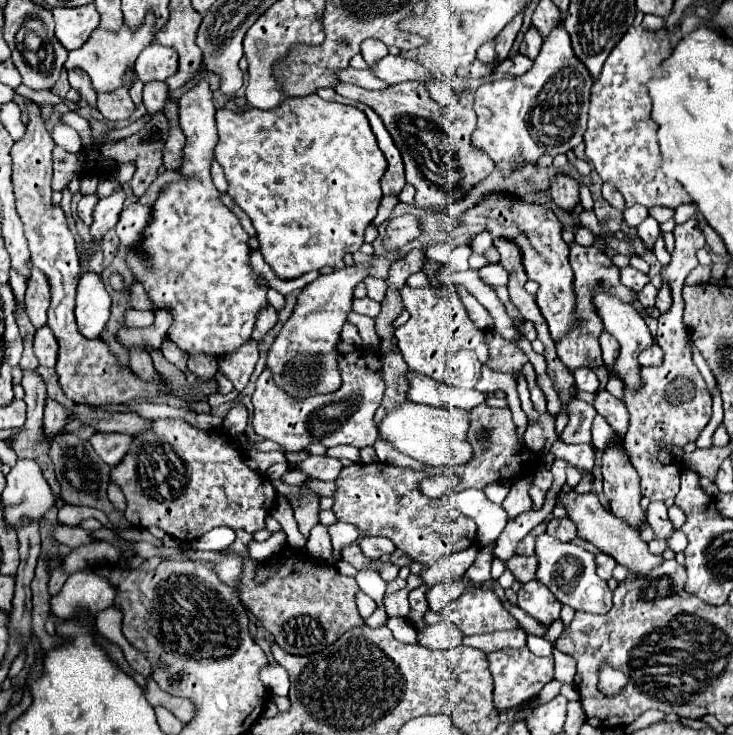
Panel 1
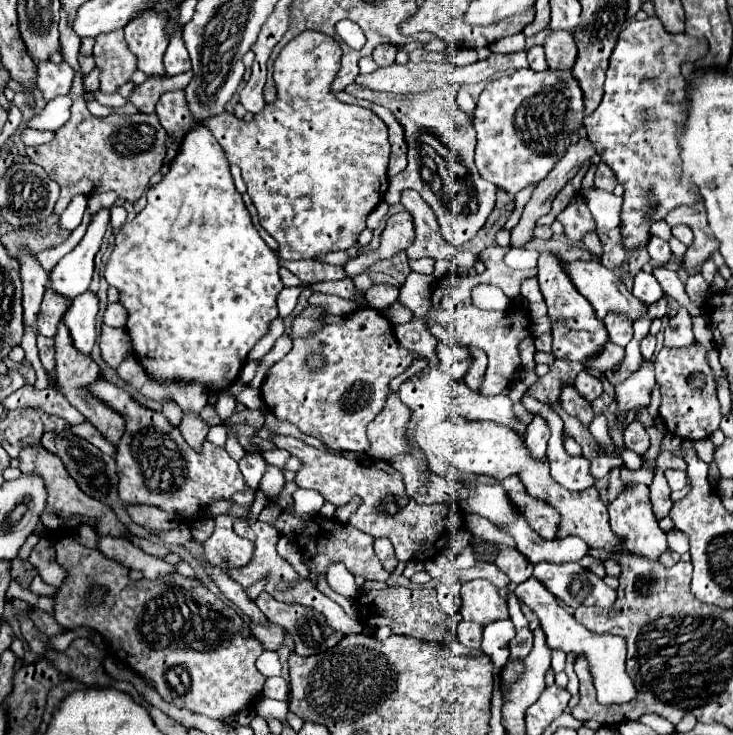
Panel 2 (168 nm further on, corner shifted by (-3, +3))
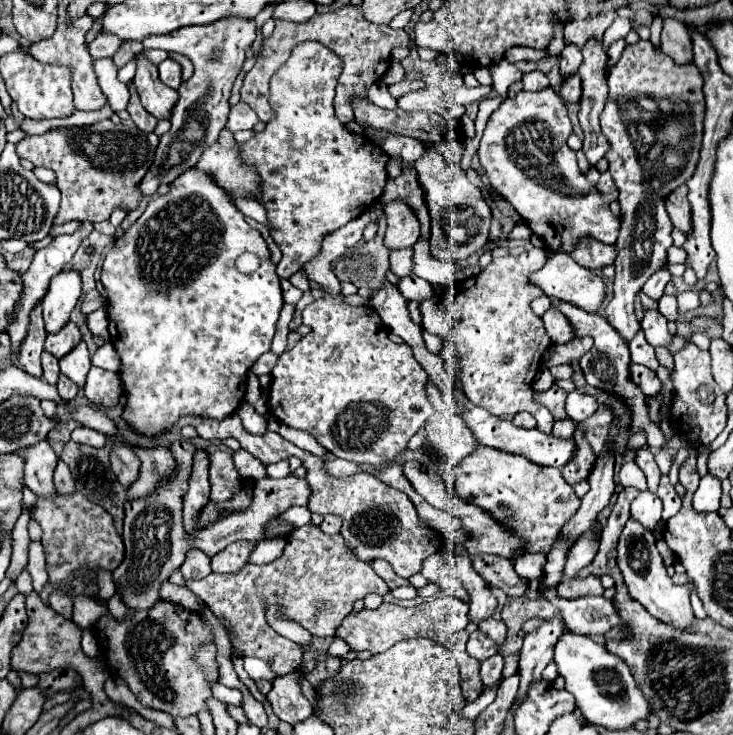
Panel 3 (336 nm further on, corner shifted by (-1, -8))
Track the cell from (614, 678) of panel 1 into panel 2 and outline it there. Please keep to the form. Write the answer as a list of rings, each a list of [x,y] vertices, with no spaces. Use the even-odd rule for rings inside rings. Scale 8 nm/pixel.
[[[530,577],[528,581],[516,585],[514,589],[516,597],[526,603],[538,617],[540,627],[546,633],[546,643],[552,649],[562,649],[564,653],[584,653],[588,663],[590,663],[590,671],[594,677],[594,687],[598,693],[598,703],[602,705],[612,705],[612,703],[628,703],[632,697],[636,697],[636,689],[632,679],[626,673],[626,641],[624,637],[618,635],[592,635],[586,631],[584,625],[580,625],[572,613],[568,609],[564,609],[558,599],[548,593],[548,589],[544,589],[544,585],[536,579]]]

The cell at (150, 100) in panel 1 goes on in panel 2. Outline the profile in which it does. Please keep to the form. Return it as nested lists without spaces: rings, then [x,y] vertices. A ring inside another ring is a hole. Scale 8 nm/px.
[[[186,71],[176,77],[162,77],[156,81],[144,81],[130,95],[130,103],[134,103],[136,109],[142,113],[154,113],[154,107],[156,107],[162,93],[184,89],[190,83],[190,79],[192,79],[192,71]]]

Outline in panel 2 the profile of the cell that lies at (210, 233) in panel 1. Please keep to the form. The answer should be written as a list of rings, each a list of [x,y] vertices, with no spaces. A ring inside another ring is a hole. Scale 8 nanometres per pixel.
[[[194,123],[192,129],[186,133],[180,151],[176,155],[176,159],[170,163],[170,171],[162,177],[160,183],[152,185],[146,193],[148,203],[146,207],[136,215],[136,219],[132,219],[130,223],[124,223],[122,229],[116,235],[116,247],[110,255],[110,261],[106,265],[104,277],[108,281],[108,285],[120,289],[120,303],[128,309],[128,323],[126,329],[132,337],[132,345],[134,345],[134,355],[136,359],[140,359],[140,363],[144,365],[144,369],[148,371],[150,377],[154,377],[156,381],[160,377],[168,377],[168,379],[176,379],[176,381],[184,381],[184,379],[196,379],[200,383],[206,385],[208,391],[224,391],[226,387],[232,385],[232,381],[236,381],[236,377],[240,375],[240,369],[246,363],[248,351],[256,345],[256,341],[268,331],[268,325],[272,319],[278,317],[278,309],[276,309],[276,297],[282,291],[282,281],[278,275],[278,259],[274,255],[274,251],[262,241],[262,237],[258,235],[256,227],[250,221],[250,213],[246,211],[240,193],[236,191],[232,177],[230,177],[230,169],[228,169],[228,161],[222,153],[222,147],[218,145],[216,137],[212,137],[210,129],[206,127],[206,123]]]

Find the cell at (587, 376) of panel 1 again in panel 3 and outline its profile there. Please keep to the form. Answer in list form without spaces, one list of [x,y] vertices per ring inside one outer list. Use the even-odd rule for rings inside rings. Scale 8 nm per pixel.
[[[574,390],[574,392],[568,394],[564,408],[566,408],[568,418],[572,418],[574,422],[580,422],[580,420],[590,418],[598,410],[598,404],[596,404],[596,400],[592,396]]]

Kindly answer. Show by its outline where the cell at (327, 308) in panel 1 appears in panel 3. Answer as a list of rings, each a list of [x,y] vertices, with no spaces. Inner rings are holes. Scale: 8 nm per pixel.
[[[394,200],[384,204],[386,208],[386,220],[388,230],[384,244],[386,248],[408,248],[412,246],[420,236],[420,222],[414,214],[414,210],[404,200]]]

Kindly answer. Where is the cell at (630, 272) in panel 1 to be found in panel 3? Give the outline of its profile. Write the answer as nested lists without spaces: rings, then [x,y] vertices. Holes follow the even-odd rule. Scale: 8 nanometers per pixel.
[[[646,310],[642,320],[642,330],[646,334],[646,340],[650,346],[664,346],[670,348],[672,334],[668,332],[668,320],[658,310]]]

